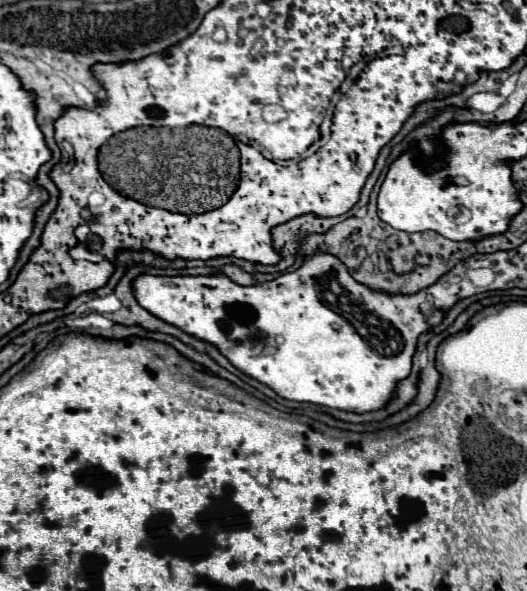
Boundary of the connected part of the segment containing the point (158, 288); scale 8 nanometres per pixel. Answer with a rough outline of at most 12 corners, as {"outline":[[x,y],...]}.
{"outline":[[333,255],[241,287],[133,283],[279,397],[381,411],[445,277],[381,295]]}

